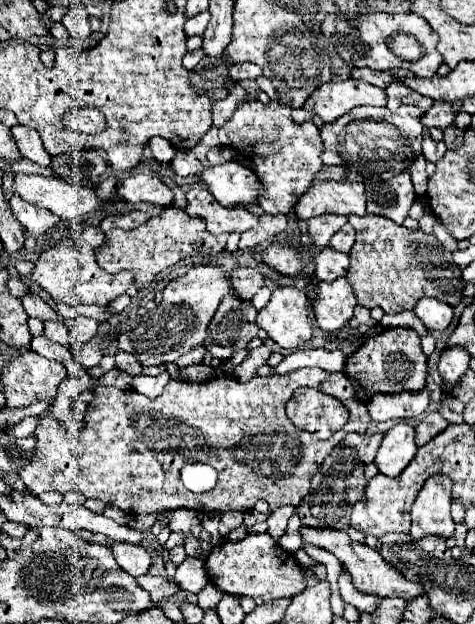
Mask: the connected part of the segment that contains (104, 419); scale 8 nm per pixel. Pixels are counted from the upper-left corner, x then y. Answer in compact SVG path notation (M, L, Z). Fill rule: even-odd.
M302 368L284 376L256 376L244 384L234 380L232 376L218 376L202 384L178 380L168 382L158 398L148 398L144 394L138 394L136 390L118 390L112 386L100 386L94 394L96 398L90 402L90 408L86 412L88 426L80 432L78 438L62 436L62 430L58 430L58 420L42 418L40 426L34 432L38 440L36 456L28 466L18 472L18 476L32 494L42 494L50 490L68 494L78 490L86 498L98 498L106 504L118 506L132 516L178 508L200 512L250 512L258 500L266 500L270 510L286 504L298 506L302 498L310 492L310 480L318 472L324 458L332 452L332 448L340 444L340 440L344 440L348 432L364 434L370 424L366 404L354 398L354 388L348 378L342 372L326 372L320 368ZM300 386L318 388L324 394L332 394L348 408L348 424L338 430L330 440L318 440L312 434L296 428L288 420L284 406L290 394ZM192 462L208 462L212 468L216 468L218 484L214 490L194 494L184 488L180 480L180 470L182 466Z

